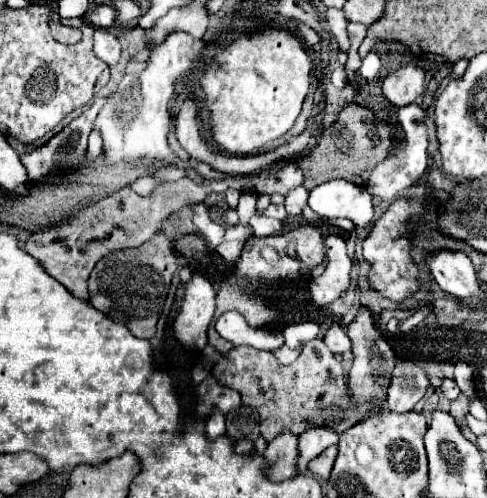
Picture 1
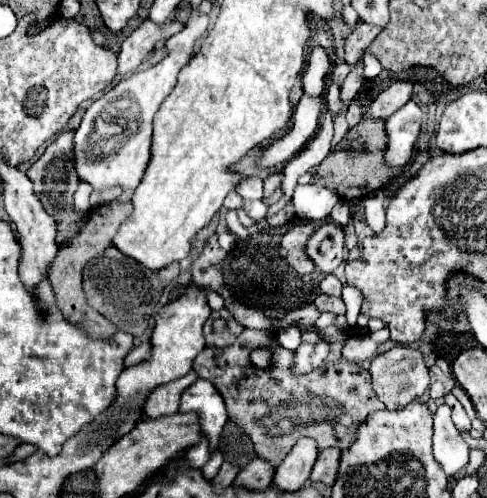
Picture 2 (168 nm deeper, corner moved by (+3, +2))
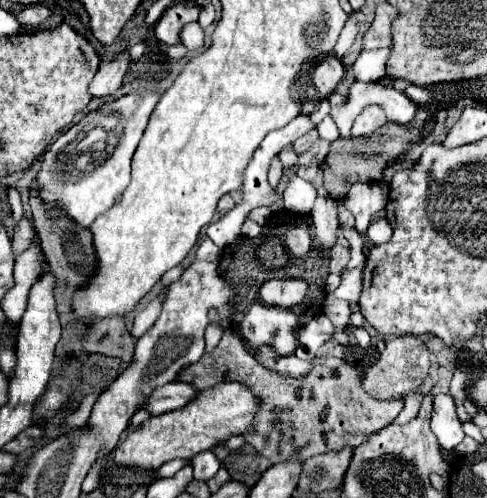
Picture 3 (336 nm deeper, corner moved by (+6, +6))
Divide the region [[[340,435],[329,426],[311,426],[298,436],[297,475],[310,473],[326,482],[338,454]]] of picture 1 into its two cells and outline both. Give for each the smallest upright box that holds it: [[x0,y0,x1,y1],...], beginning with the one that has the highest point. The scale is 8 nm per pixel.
[[297,426,340,475],[307,445,338,482]]

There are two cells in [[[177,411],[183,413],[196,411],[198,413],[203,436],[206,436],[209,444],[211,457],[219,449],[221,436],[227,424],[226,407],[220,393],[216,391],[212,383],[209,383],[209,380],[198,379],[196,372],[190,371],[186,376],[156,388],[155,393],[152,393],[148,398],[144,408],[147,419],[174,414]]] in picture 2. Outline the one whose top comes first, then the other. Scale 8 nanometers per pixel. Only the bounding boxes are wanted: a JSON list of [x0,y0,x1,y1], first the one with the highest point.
[[145,371,198,419],[179,379,227,457]]

